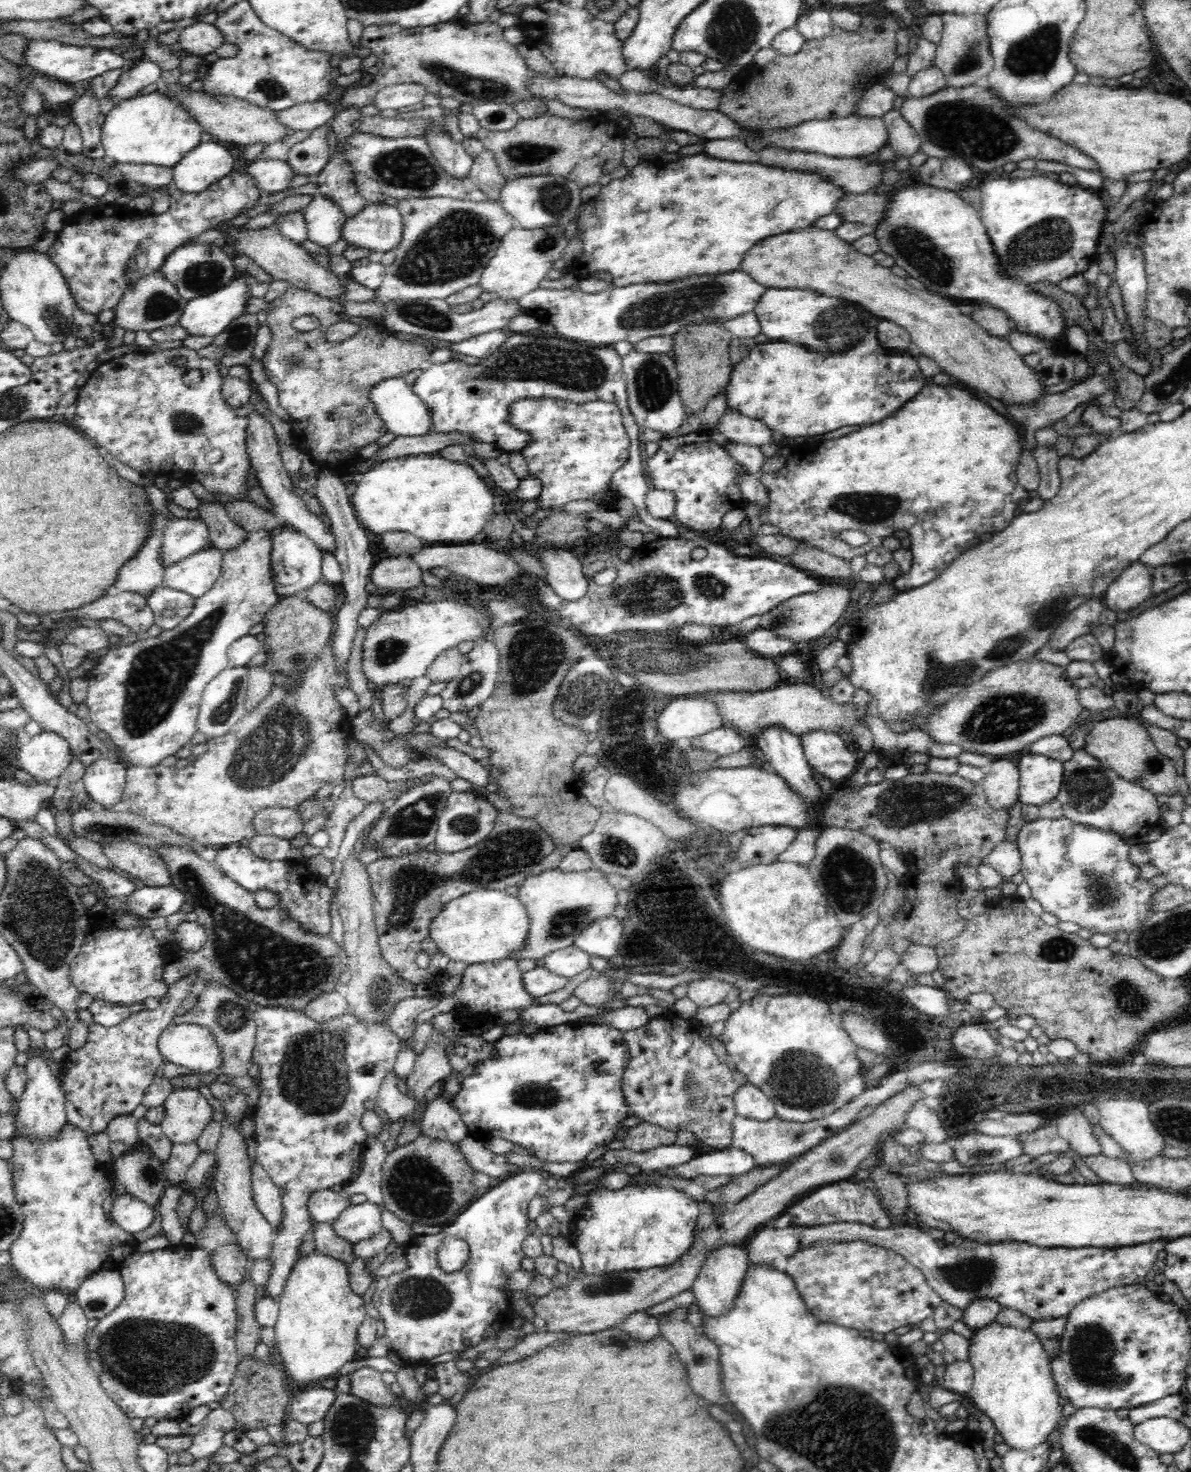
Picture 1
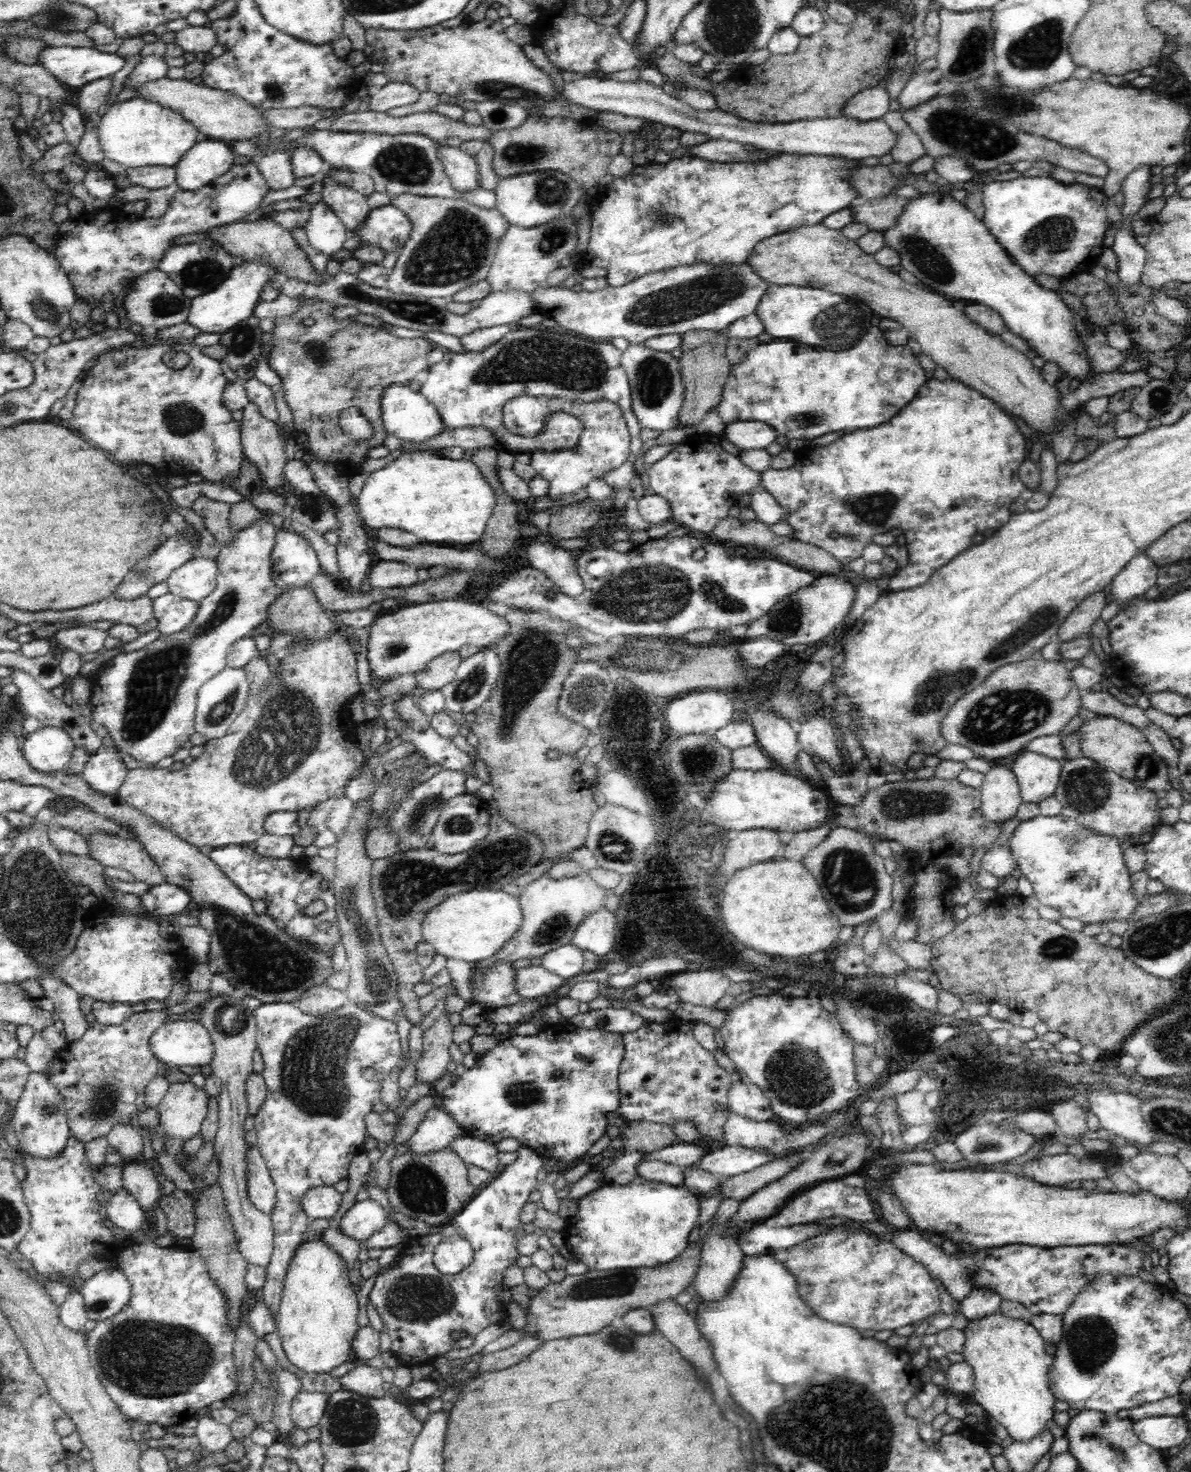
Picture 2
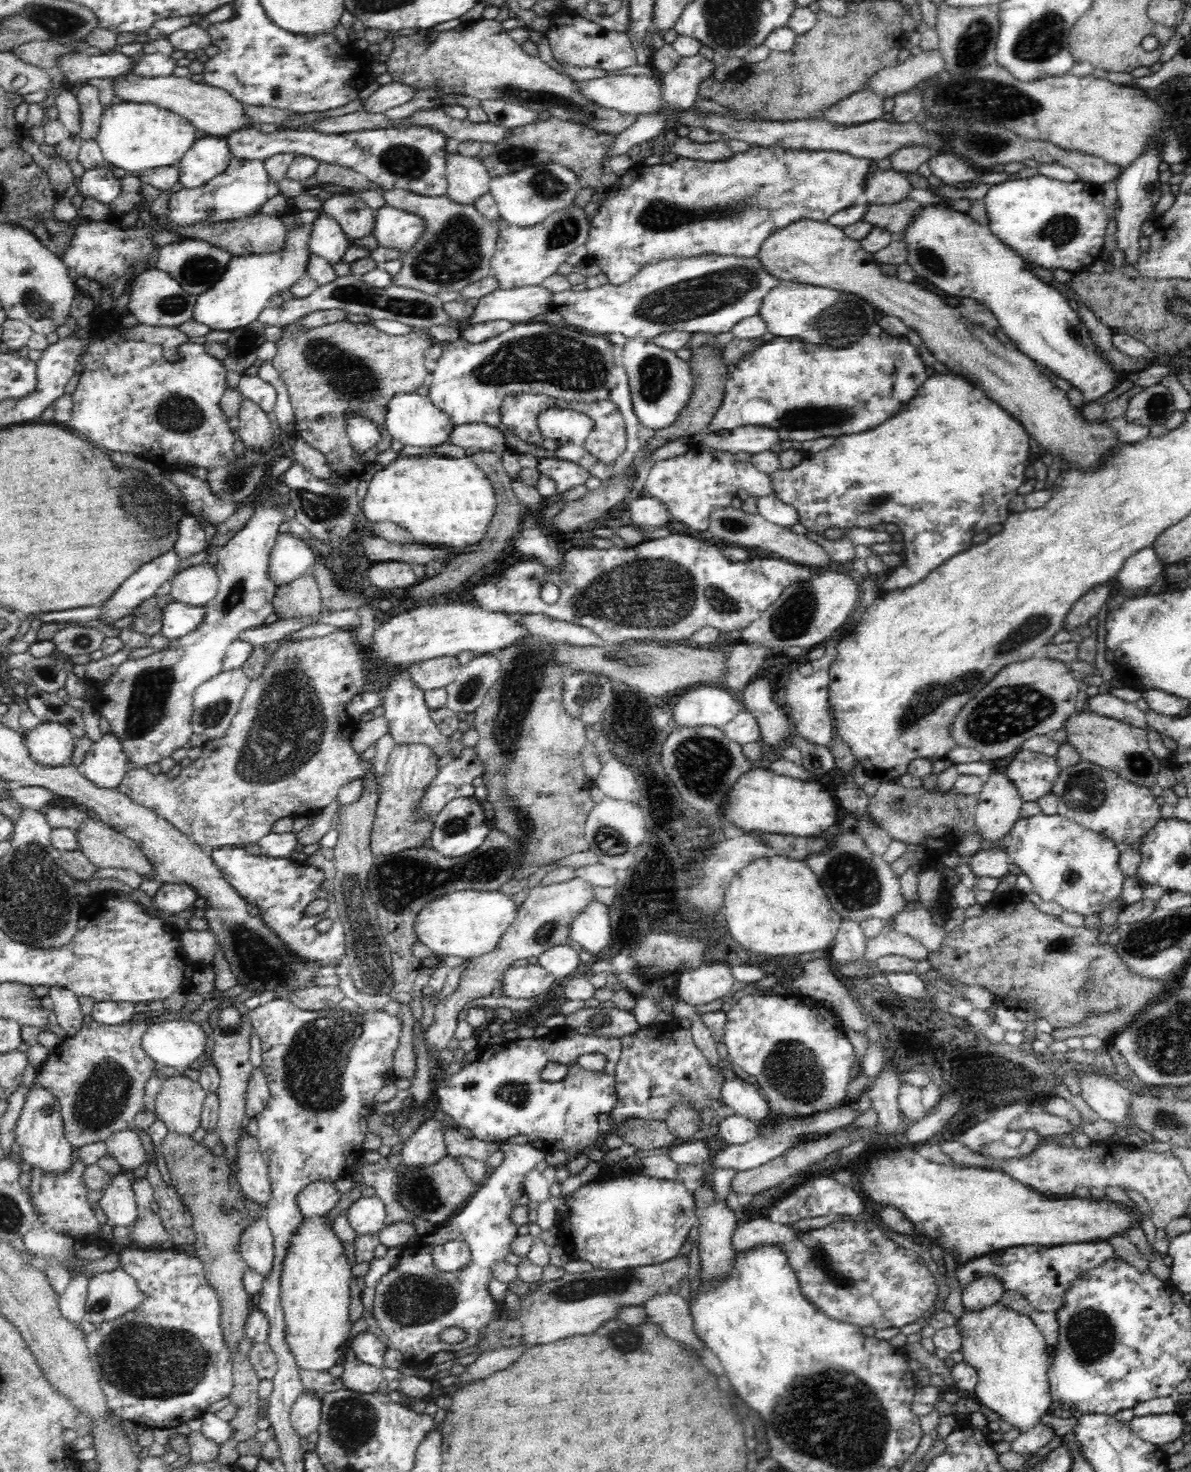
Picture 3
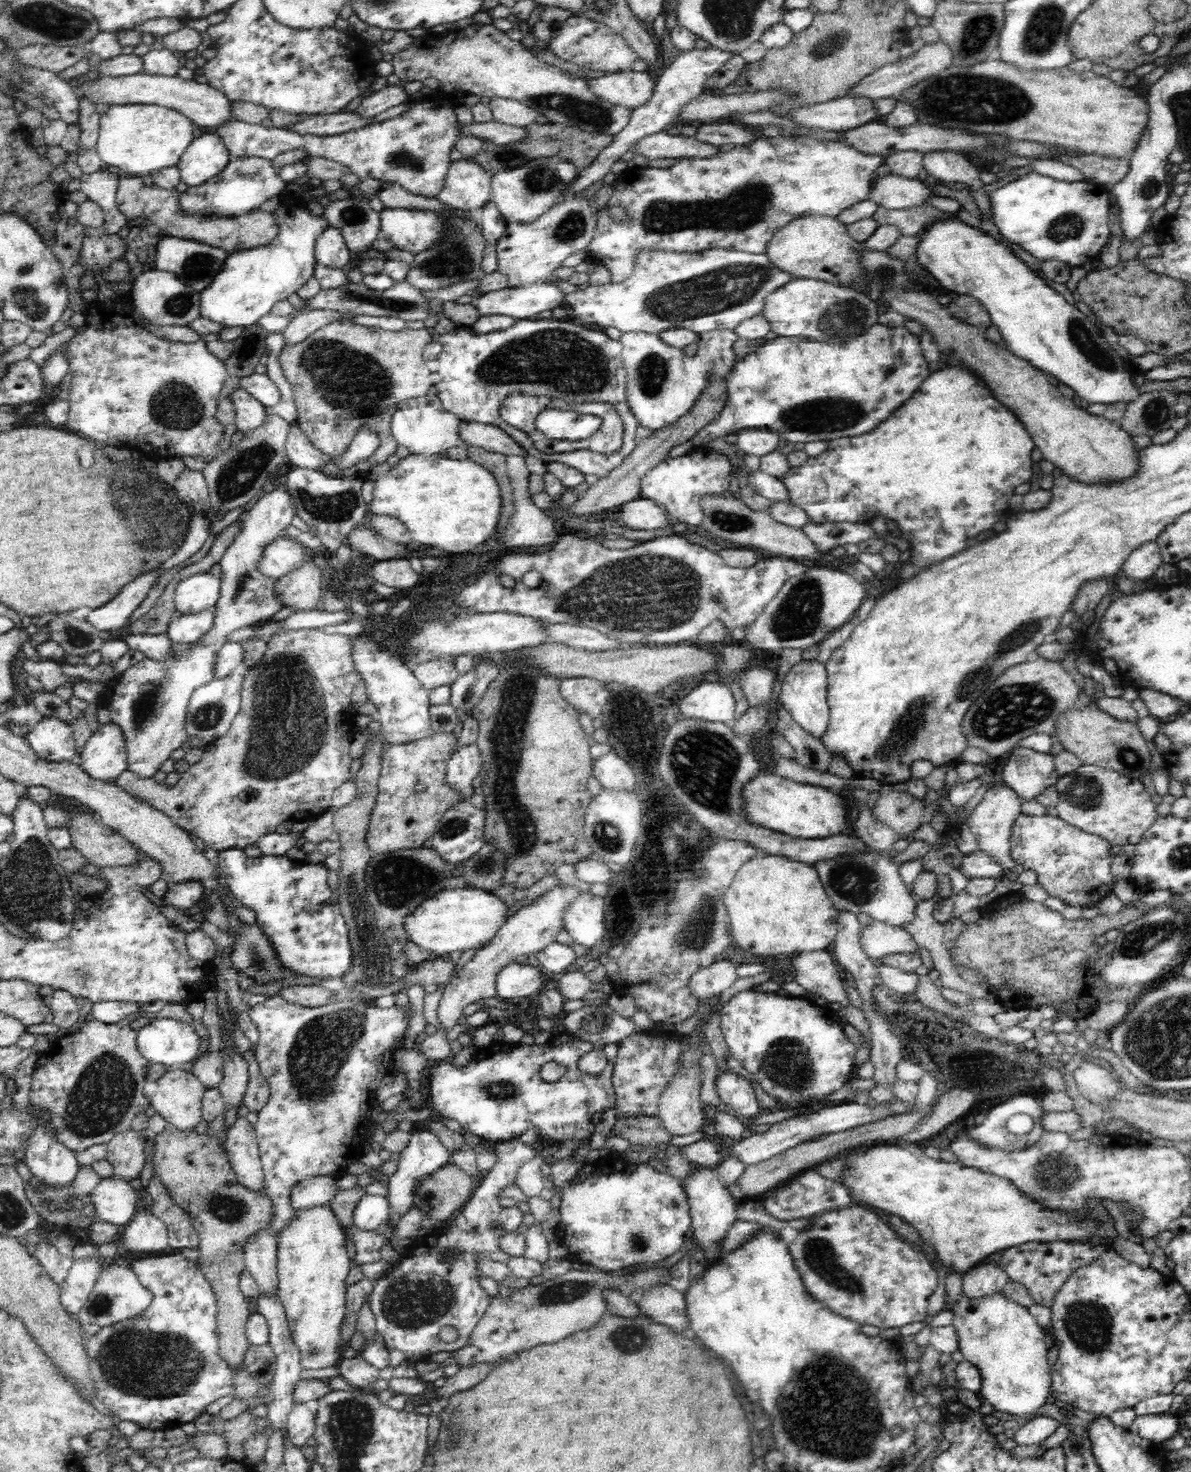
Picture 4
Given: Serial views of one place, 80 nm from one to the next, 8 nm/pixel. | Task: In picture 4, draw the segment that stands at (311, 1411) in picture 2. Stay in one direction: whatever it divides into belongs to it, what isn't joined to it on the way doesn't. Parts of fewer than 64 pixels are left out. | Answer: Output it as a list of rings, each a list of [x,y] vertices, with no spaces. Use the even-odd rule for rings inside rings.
[[[318,1399],[296,1403],[288,1414],[288,1435],[298,1449],[314,1434],[317,1406]]]

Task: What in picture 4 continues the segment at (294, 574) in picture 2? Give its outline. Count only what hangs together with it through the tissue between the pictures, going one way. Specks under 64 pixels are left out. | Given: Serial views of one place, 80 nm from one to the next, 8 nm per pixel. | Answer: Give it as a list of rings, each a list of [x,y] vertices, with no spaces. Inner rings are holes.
[[[288,536],[272,542],[264,551],[262,559],[256,563],[260,573],[278,581],[284,574],[294,571],[303,560],[312,562],[311,552],[300,543],[290,540]]]

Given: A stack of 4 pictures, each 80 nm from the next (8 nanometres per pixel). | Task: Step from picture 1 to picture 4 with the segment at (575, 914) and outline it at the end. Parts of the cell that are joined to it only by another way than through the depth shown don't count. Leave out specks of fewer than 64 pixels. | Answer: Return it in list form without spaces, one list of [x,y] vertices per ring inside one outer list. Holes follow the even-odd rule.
[[[558,885],[548,889],[534,902],[528,903],[514,915],[508,917],[494,938],[486,946],[476,951],[474,957],[445,986],[438,1012],[436,1012],[438,1026],[448,1032],[459,1024],[460,1017],[467,1006],[476,1002],[493,1001],[493,997],[497,994],[495,982],[498,971],[502,970],[502,967],[508,966],[510,962],[514,962],[518,956],[535,955],[542,948],[546,948],[548,944],[556,942],[556,936],[563,928],[563,911],[580,894],[582,894],[582,890],[578,887]]]

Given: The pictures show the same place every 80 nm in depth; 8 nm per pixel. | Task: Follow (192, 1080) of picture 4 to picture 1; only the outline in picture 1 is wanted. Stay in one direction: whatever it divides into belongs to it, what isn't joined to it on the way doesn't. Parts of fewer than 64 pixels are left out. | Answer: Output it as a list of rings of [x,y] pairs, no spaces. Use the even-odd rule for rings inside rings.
[[[173,1088],[163,1102],[163,1119],[159,1124],[172,1145],[195,1142],[212,1120],[212,1106],[198,1091]]]

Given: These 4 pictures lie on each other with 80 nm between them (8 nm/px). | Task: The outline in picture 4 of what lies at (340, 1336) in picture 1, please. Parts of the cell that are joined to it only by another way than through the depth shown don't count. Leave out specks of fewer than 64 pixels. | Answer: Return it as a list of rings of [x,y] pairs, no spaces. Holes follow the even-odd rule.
[[[329,1206],[298,1208],[275,1236],[279,1297],[304,1370],[338,1366],[343,1358],[340,1328],[346,1316],[346,1276],[354,1265],[344,1242],[344,1226]]]

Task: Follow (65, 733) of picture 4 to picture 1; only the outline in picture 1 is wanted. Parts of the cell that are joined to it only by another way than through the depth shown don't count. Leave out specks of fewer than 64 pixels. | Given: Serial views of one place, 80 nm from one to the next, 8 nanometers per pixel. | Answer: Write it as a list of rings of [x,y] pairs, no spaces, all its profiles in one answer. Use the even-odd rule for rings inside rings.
[[[44,730],[19,747],[17,754],[22,770],[42,783],[62,776],[72,758],[69,742],[56,731]]]

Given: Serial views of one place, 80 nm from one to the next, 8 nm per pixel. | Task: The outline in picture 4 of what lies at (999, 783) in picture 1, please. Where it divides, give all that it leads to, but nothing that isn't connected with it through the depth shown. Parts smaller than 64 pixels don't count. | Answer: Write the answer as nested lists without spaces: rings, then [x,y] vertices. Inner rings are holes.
[[[994,784],[994,786],[987,787],[984,798],[980,800],[980,804],[976,806],[968,820],[970,831],[979,841],[979,848],[984,851],[984,854],[1000,864],[1006,873],[1014,870],[1017,864],[1010,854],[1010,837],[1014,821],[1021,813],[1022,804],[1019,796],[1010,787]]]

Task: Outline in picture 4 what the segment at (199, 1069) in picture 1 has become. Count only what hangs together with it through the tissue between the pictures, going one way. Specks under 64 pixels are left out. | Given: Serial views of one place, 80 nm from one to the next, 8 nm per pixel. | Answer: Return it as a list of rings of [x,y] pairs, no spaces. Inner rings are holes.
[[[152,1018],[150,1024],[137,1031],[136,1048],[142,1057],[150,1063],[159,1063],[168,1068],[181,1067],[194,1061],[200,1052],[200,1036],[196,1034],[193,1024],[186,1024],[172,1018]]]

